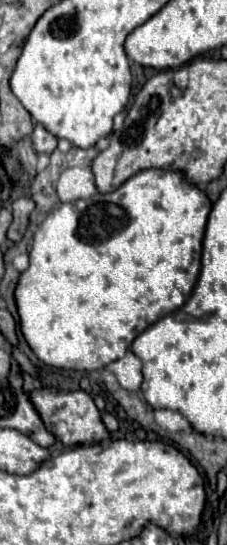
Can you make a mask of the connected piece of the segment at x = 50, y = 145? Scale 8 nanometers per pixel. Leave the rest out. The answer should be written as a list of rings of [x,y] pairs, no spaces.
[[[36,125],[34,127],[34,133],[32,133],[32,147],[36,149],[36,153],[52,153],[56,149],[56,137],[46,131],[42,125]]]

